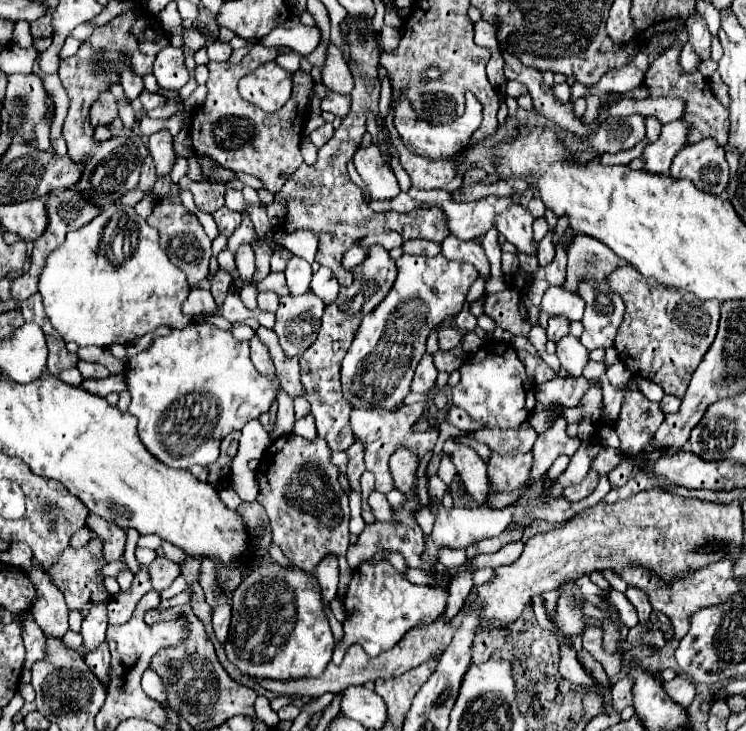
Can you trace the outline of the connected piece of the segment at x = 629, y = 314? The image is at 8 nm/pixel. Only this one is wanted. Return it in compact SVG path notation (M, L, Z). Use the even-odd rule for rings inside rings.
M624 262L608 278L610 290L622 296L626 314L616 334L614 348L620 362L636 376L656 382L666 394L684 396L688 382L714 342L720 318L720 302L698 300L686 290L662 290L648 278L642 278L634 266Z

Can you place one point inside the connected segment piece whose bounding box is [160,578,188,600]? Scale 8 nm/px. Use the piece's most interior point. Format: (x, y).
(178, 585)

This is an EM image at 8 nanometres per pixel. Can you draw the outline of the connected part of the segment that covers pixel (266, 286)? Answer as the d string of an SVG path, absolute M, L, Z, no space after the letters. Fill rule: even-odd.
M276 272L276 274L268 274L260 284L258 284L258 290L260 292L266 292L266 290L272 290L276 292L278 296L284 296L288 294L288 288L286 288L286 278L284 278L284 272Z

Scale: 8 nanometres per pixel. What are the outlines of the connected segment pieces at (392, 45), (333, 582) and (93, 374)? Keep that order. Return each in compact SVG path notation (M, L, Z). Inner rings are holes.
M382 26L382 34L380 34L380 42L384 52L394 52L398 48L402 32L398 28L390 28L390 26Z
M326 558L326 562L318 564L318 570L314 570L314 576L320 584L322 598L326 602L332 602L338 592L338 560L336 558Z
M80 360L78 362L78 370L82 372L84 378L106 378L110 372L106 370L106 366L102 364L92 364L92 362L84 362Z

